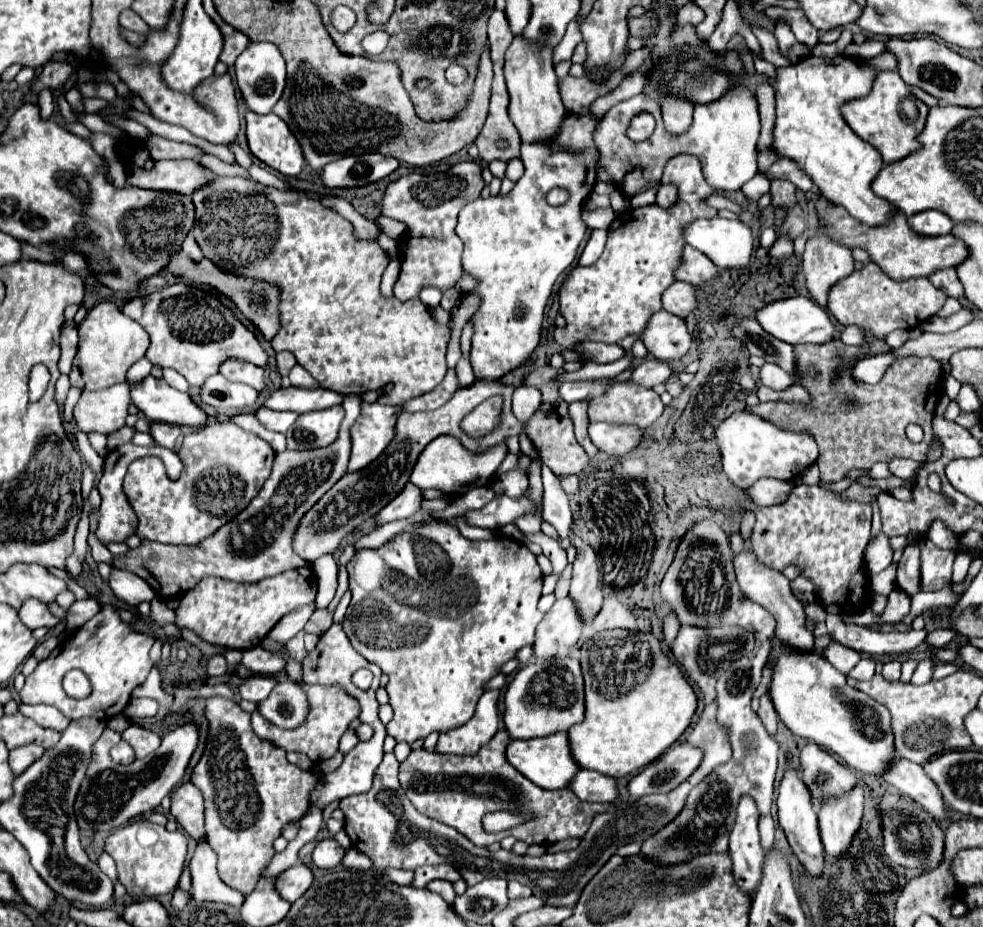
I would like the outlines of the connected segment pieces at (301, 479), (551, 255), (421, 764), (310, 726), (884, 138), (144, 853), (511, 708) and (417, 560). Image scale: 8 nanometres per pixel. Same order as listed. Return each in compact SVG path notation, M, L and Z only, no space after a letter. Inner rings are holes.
M345 395L343 399L345 419L335 443L313 451L283 451L277 453L273 471L265 481L259 495L227 525L223 525L215 535L207 537L197 547L185 545L165 545L143 541L141 547L131 549L123 557L115 557L113 567L127 569L141 579L145 579L157 595L163 599L187 593L207 575L219 575L223 579L239 583L255 583L265 577L279 575L283 569L309 567L309 563L293 551L293 537L303 515L347 473L349 451L351 451L351 425L361 413L361 397Z
M583 107L579 113L567 113L559 125L559 133L551 141L535 141L521 145L521 157L527 157L527 161L523 161L525 173L507 197L497 195L487 199L475 199L463 209L463 213L459 213L457 233L465 243L463 271L479 279L479 287L473 293L479 293L483 299L479 311L473 315L475 335L471 345L471 367L475 381L495 381L515 371L517 367L523 367L525 363L529 363L535 347L539 345L541 323L545 317L549 295L553 291L553 283L573 263L577 247L587 231L587 225L581 219L581 211L583 199L587 199L597 181L595 163L599 159L599 151L593 143L593 133L599 123L601 121L591 115L591 107ZM561 147L579 147L581 153L571 155ZM553 187L567 187L571 199L561 207L551 207L545 201L545 195Z
M423 749L411 751L411 755L401 763L399 783L419 813L455 827L469 841L483 847L491 845L493 841L501 841L507 835L543 847L549 847L557 841L571 839L571 837L581 839L587 833L593 817L597 813L607 811L609 805L581 801L571 789L563 789L563 791L539 789L535 783L523 777L513 765L509 765L505 751L507 749L501 749L501 765L475 765L477 761L469 761L469 757L463 755L439 755L435 751L427 753ZM497 809L531 811L535 813L535 819L503 833L485 833L481 819L485 813Z
M301 683L301 689L307 693L309 713L307 713L305 722L301 723L299 728L281 729L277 725L271 725L257 710L251 714L251 727L253 727L253 731L257 733L259 739L267 739L269 743L273 743L275 747L281 747L285 751L307 753L311 761L319 763L319 761L331 759L339 751L339 739L341 739L343 731L349 729L351 721L359 717L361 707L355 697L351 697L341 687L335 687L335 685Z
M881 71L867 97L843 105L843 117L849 123L849 127L863 141L871 143L881 153L885 163L901 161L909 153L921 149L917 137L925 127L927 113L929 107L909 91L909 85L905 85L905 81L899 77L897 71Z
M135 819L129 825L113 831L105 839L103 851L113 857L119 881L125 885L131 897L159 897L173 893L179 883L183 863L187 859L187 837L181 831L167 831L163 825L151 823L147 819Z
M547 659L529 663L517 671L505 693L505 727L513 739L547 737L557 731L569 731L569 727L585 719L585 693L583 675L577 659Z
M429 519L411 533L395 535L381 549L361 549L347 569L353 599L343 619L343 629L351 645L367 661L379 665L389 678L385 689L395 715L387 725L387 733L397 743L405 741L411 745L433 731L445 733L465 725L473 717L479 697L485 693L485 683L521 647L535 641L535 629L543 619L543 613L537 609L543 577L535 553L515 539L469 541L455 525L447 525L447 521Z

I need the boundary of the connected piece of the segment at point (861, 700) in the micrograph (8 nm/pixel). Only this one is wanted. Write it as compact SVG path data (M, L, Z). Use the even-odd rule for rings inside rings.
M773 645L771 653L777 657L777 665L769 693L789 731L831 749L849 767L881 777L897 759L889 711L869 695L851 689L845 675L831 667L819 653L795 657L795 653L783 653L779 645Z

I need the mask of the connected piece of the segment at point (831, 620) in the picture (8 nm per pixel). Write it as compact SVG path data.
M833 613L827 615L827 629L831 639L837 639L839 643L859 653L869 653L875 657L881 657L881 655L897 657L903 653L911 653L927 637L925 629L883 632L872 631L867 627L857 627L857 625L847 625L841 619L841 615L833 615Z

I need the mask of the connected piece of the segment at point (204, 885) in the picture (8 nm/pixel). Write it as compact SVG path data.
M199 841L191 857L191 875L193 875L193 899L197 901L223 901L235 907L241 907L245 895L229 885L225 885L217 875L217 855L207 845Z

